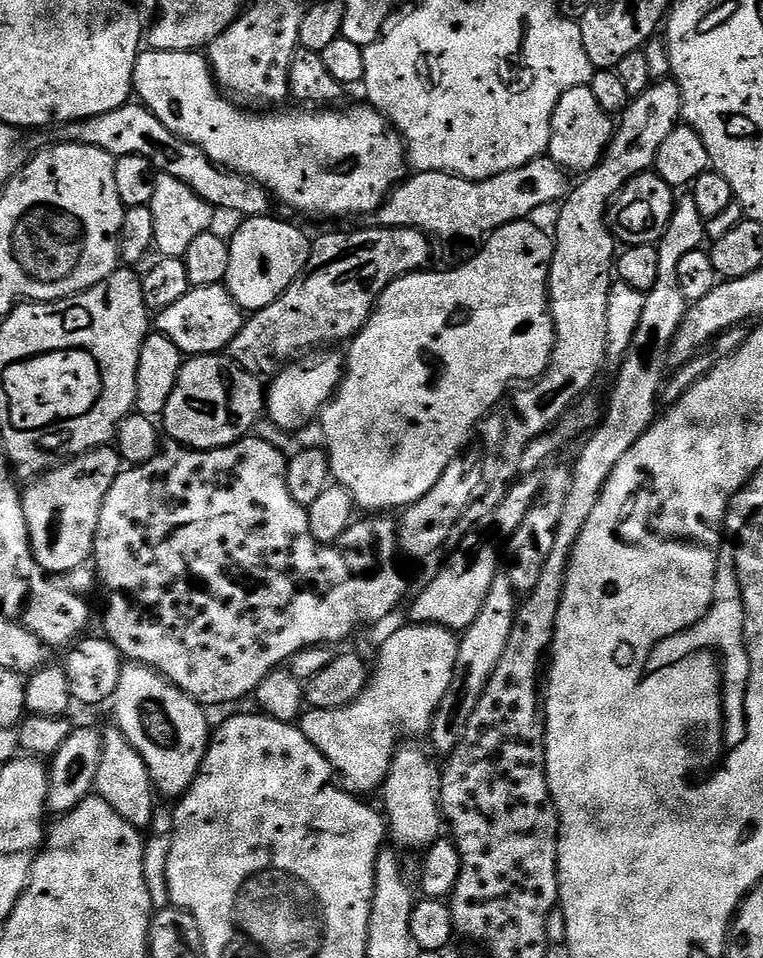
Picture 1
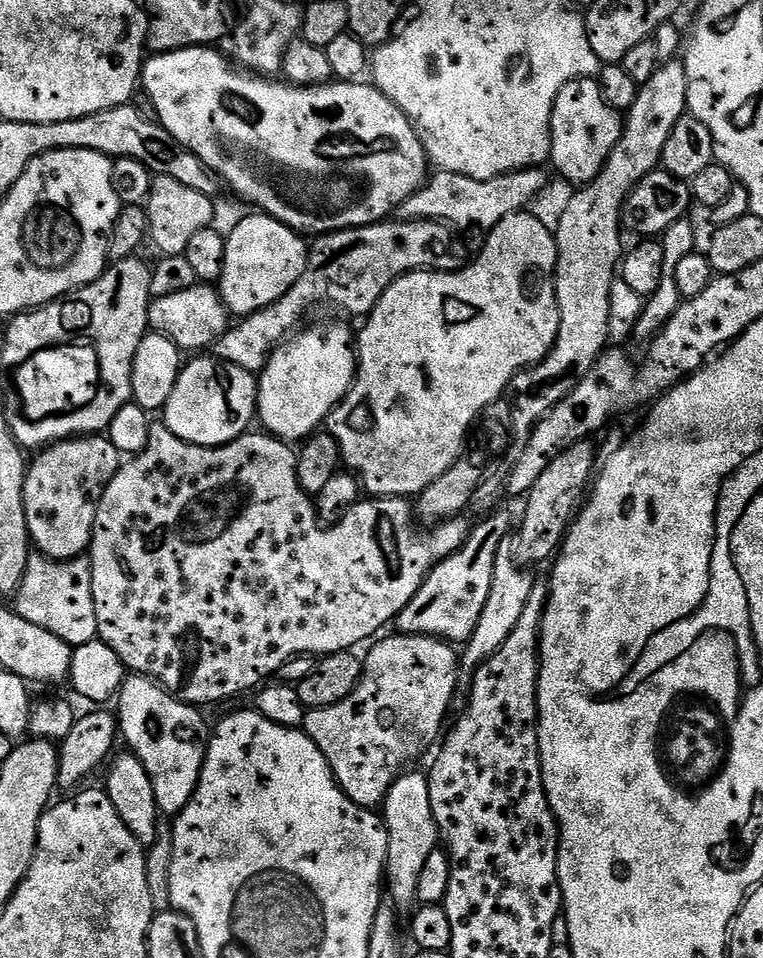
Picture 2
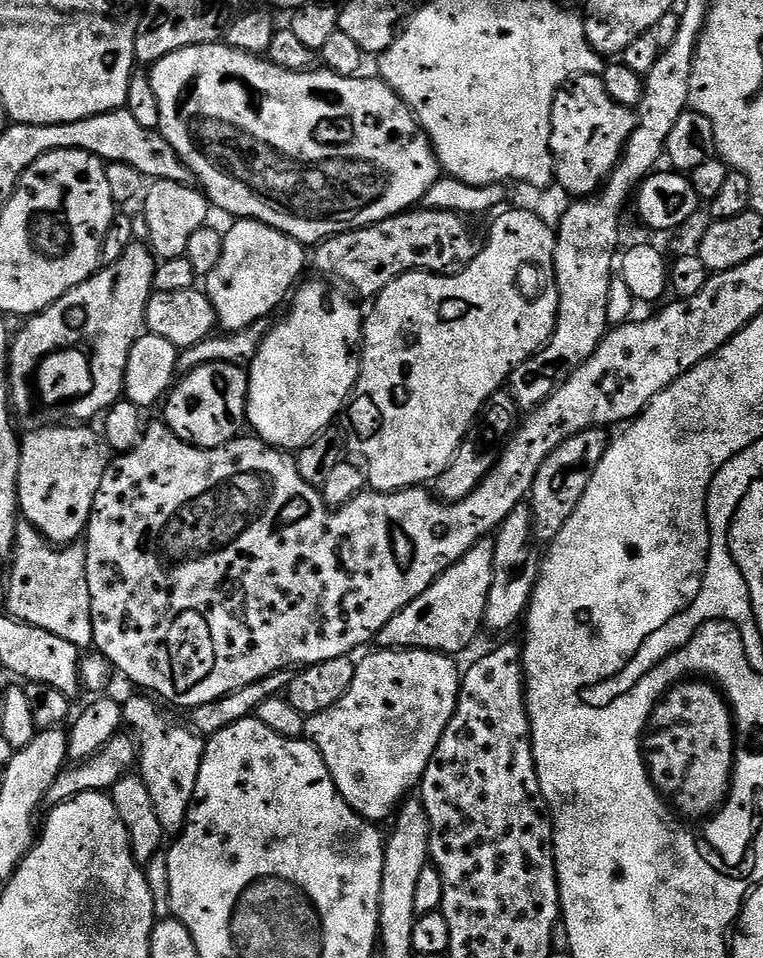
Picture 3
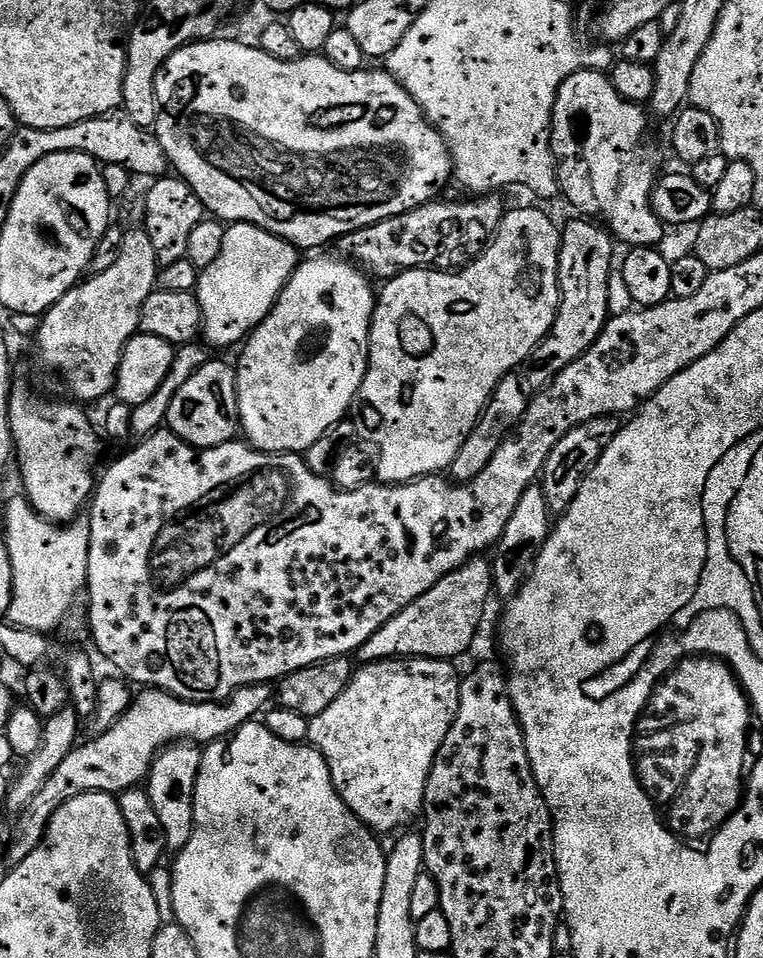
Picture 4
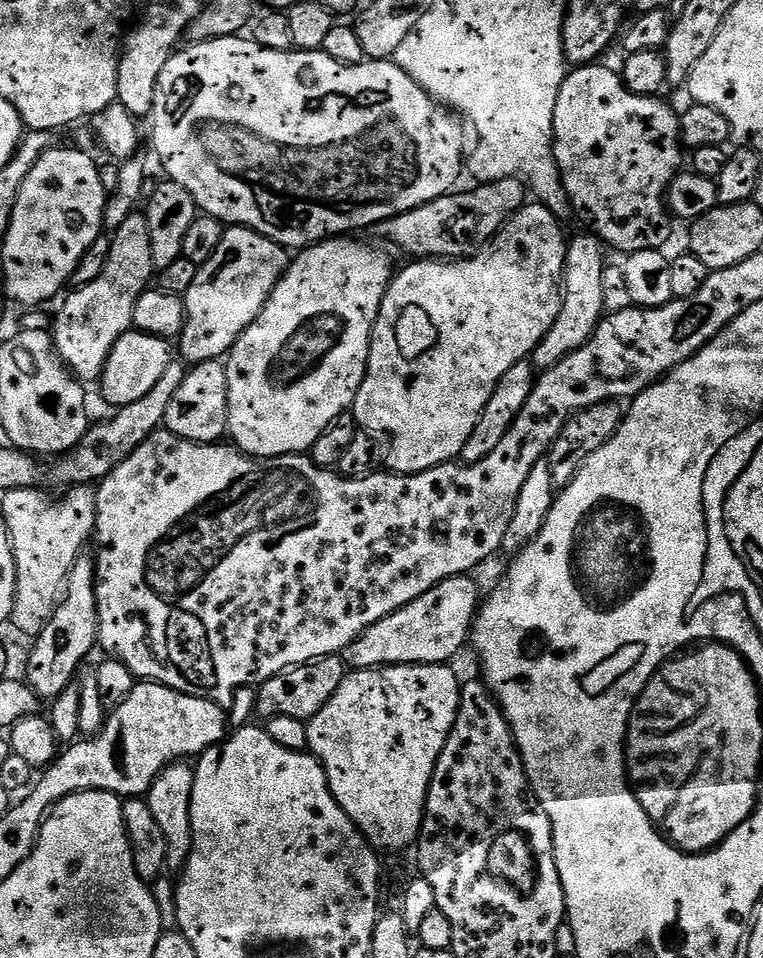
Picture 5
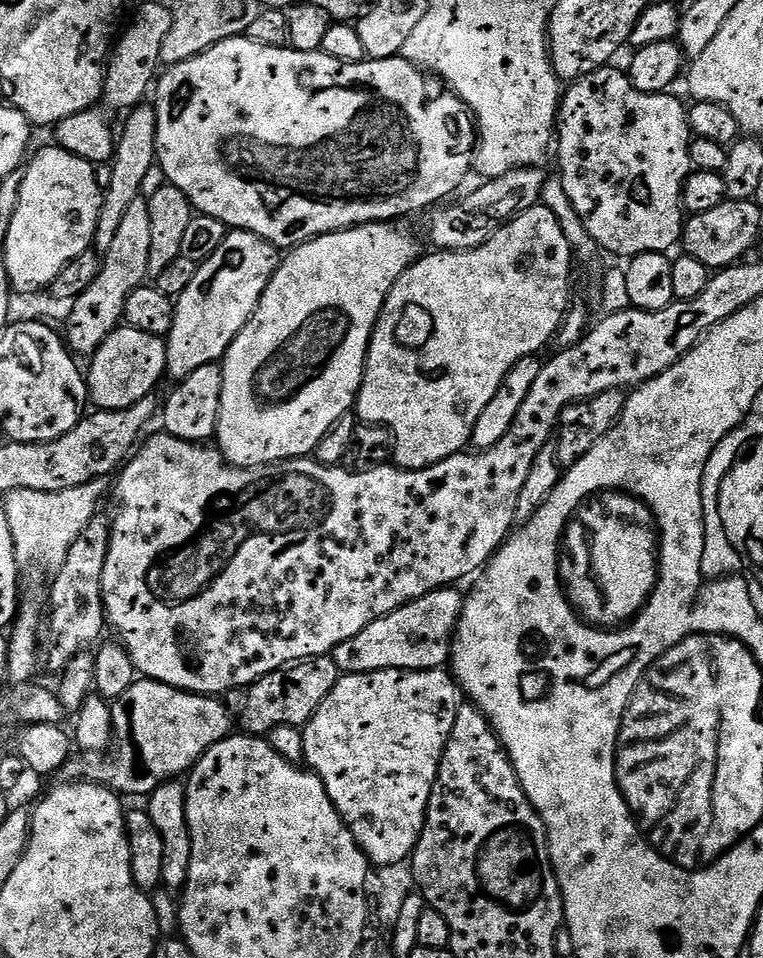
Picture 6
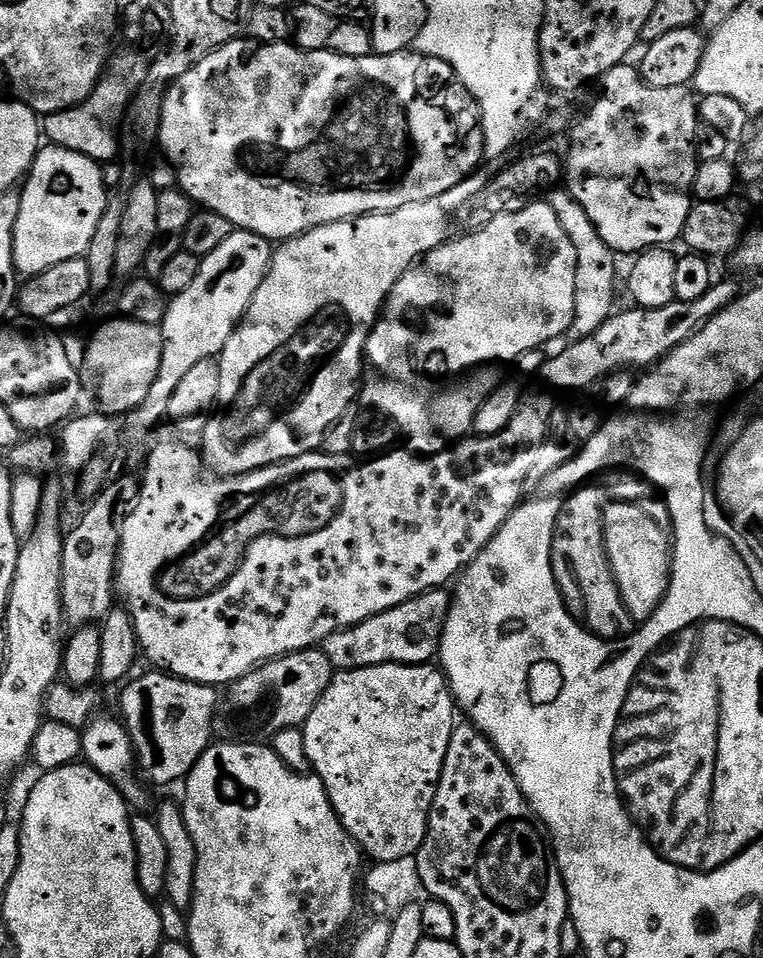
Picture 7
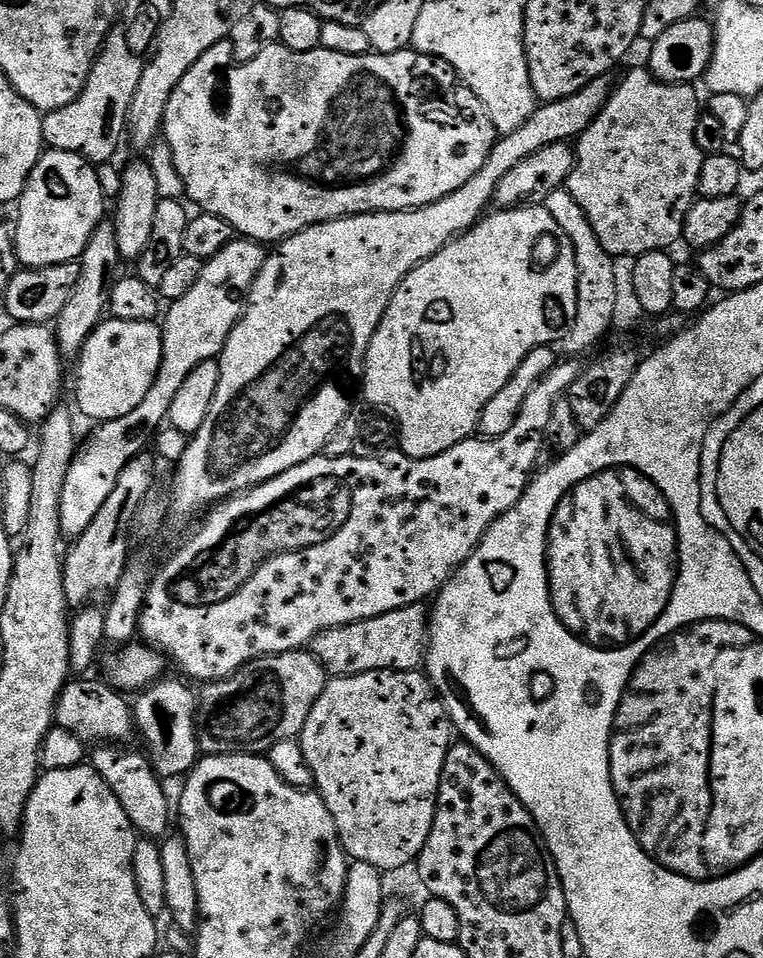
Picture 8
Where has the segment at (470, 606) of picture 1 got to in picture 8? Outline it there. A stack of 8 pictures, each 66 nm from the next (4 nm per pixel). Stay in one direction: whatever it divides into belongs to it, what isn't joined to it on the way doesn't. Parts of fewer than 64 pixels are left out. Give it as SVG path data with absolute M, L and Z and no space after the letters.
M412 604L409 608L328 628L313 638L310 651L332 678L367 672L414 672L426 660L429 619L430 612L424 604Z

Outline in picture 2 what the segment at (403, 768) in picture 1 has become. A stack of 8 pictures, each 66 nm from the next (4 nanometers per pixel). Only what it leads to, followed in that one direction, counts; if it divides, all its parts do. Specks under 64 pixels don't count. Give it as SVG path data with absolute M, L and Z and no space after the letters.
M405 771L396 777L382 805L384 828L388 831L388 860L384 864L386 896L397 909L411 909L416 904L418 878L430 854L438 851L440 831L430 806L430 786L423 771Z

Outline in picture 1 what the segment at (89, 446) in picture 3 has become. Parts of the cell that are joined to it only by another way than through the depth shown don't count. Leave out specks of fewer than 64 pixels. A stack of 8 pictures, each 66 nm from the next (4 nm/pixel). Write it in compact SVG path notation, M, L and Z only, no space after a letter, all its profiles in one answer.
M115 447L91 448L80 456L57 463L43 476L33 479L29 488L23 489L32 559L41 573L74 570L92 560L102 502L106 502L106 494L121 471L122 457Z

